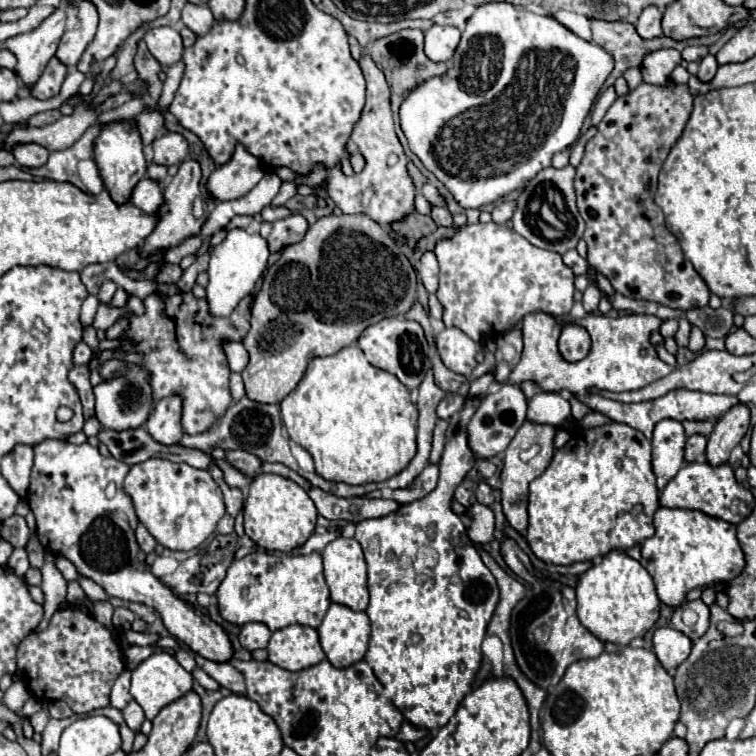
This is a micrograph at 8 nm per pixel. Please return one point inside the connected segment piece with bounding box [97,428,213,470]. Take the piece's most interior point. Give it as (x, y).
(130, 446)

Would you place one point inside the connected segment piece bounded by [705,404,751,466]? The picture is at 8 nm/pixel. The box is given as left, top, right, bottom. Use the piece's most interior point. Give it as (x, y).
(729, 429)

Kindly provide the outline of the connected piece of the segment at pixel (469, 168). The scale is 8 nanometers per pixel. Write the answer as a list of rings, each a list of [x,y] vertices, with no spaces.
[[[507,2],[481,4],[475,10],[475,14],[467,20],[467,26],[461,34],[461,42],[457,46],[457,56],[455,56],[455,60],[449,62],[447,72],[443,76],[433,76],[433,78],[421,82],[419,86],[415,86],[415,90],[411,90],[411,94],[403,100],[403,104],[399,108],[399,124],[401,124],[401,130],[407,138],[407,142],[409,142],[411,152],[423,162],[423,166],[429,172],[433,172],[437,176],[437,180],[441,180],[445,184],[445,188],[453,194],[453,198],[459,202],[459,206],[479,208],[479,206],[485,206],[485,204],[491,204],[491,202],[503,198],[505,194],[509,194],[517,188],[525,188],[527,182],[531,182],[531,178],[535,178],[537,172],[551,166],[553,154],[569,148],[579,138],[579,130],[583,126],[583,120],[591,112],[591,106],[593,106],[603,82],[611,74],[611,70],[613,70],[611,54],[607,54],[601,46],[575,36],[571,30],[567,30],[555,18],[539,16],[539,14],[515,8],[513,4],[507,4]]]

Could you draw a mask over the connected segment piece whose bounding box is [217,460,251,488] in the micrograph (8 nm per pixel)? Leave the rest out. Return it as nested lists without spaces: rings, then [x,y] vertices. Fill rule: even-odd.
[[[217,460],[217,466],[225,472],[225,482],[227,482],[229,486],[237,486],[237,488],[247,488],[247,486],[249,486],[251,478],[243,476],[243,474],[241,474],[239,470],[235,470],[227,460]]]

